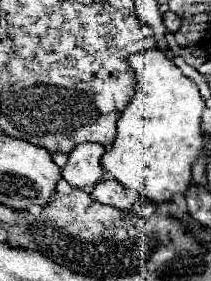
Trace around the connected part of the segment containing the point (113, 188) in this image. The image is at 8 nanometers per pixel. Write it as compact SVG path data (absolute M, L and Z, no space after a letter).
M112 178L98 182L90 196L96 202L104 202L104 204L116 206L120 210L132 210L132 204L130 204L130 198L126 196L124 186L120 182L116 182L116 180L112 180Z

